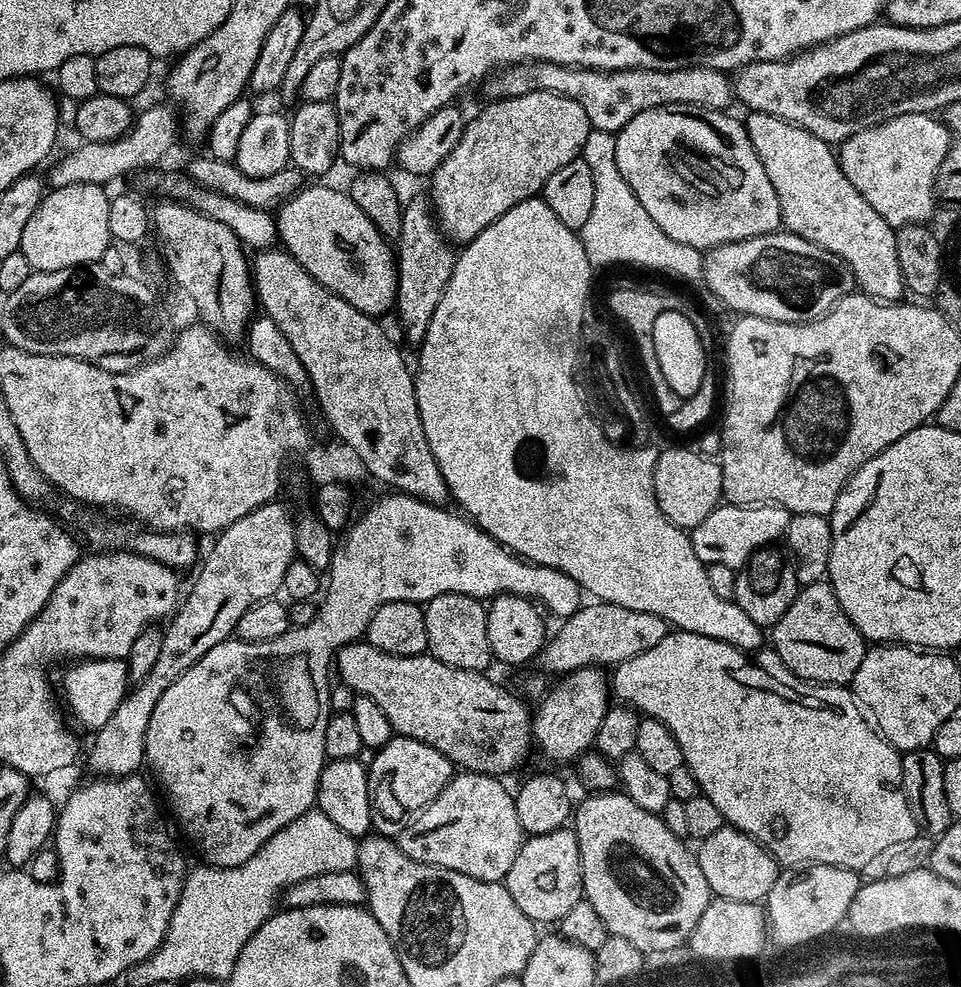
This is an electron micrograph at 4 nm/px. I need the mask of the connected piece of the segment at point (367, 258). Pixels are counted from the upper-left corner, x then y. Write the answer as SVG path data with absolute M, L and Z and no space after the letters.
M324 182L309 183L312 184L309 188L307 188L307 186L301 187L299 190L293 192L292 195L280 205L274 216L279 243L283 245L286 251L289 252L323 288L329 288L335 296L342 297L346 302L350 302L350 306L362 310L368 316L373 318L383 317L383 312L386 311L388 307L391 309L396 303L396 257L394 255L393 245L388 245L391 243L377 230L374 226L374 222L370 222L370 218L366 218L366 214L362 214L362 210L359 206L348 197L347 191L340 189L339 192L336 188L327 188L326 185L320 183Z

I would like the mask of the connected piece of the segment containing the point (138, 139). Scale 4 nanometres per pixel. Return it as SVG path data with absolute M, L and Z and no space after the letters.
M167 103L164 104L152 104L141 116L139 113L139 115L133 119L128 132L122 134L116 140L111 140L110 142L84 142L79 145L81 148L76 148L73 152L66 153L65 156L61 158L60 164L54 165L52 173L46 176L47 183L51 185L52 188L61 188L62 186L68 186L70 184L98 184L104 186L107 185L107 180L116 180L126 172L134 172L138 168L148 170L156 166L156 163L171 150L172 143L176 140L176 132L178 136L177 113L173 111Z

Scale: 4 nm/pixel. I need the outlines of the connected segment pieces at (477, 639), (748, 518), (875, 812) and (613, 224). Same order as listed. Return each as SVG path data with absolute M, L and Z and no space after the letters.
M438 594L423 605L426 618L426 638L428 652L438 662L462 670L487 673L494 664L490 650L490 638L486 630L488 610L483 600L475 600L466 594Z
M721 503L713 512L706 514L698 526L691 528L694 554L698 554L706 566L717 564L739 570L759 548L775 545L783 537L789 515L787 510L777 504Z
M672 630L666 638L662 638L662 642L658 642L658 646L653 646L643 654L615 665L610 672L610 692L615 699L616 696L620 699L617 701L621 705L631 705L637 712L662 722L671 730L678 746L682 746L686 767L690 774L694 774L694 778L698 778L698 786L703 796L710 798L710 802L718 806L725 825L737 828L739 832L745 832L747 836L757 840L775 858L777 865L829 864L862 870L866 862L870 862L870 858L886 850L886 846L894 846L894 842L910 842L910 838L917 836L918 829L914 822L914 814L910 814L906 794L900 789L901 753L897 752L896 748L869 723L861 705L847 687L814 684L802 680L778 659L775 651L764 651L757 650L751 654L739 652L734 646L721 640L706 638L693 632Z
M593 130L586 138L586 146L582 159L594 174L594 206L590 209L590 218L586 218L584 227L579 229L580 241L590 261L597 269L607 264L637 264L640 268L657 268L660 272L669 272L672 276L681 276L684 280L699 281L704 274L704 256L701 249L674 242L661 228L654 218L644 209L644 203L636 197L636 192L626 182L622 170L618 170L618 158L614 158L616 137L610 132Z

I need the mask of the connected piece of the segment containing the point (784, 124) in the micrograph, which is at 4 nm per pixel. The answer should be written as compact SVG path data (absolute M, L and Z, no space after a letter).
M748 112L746 118L748 120L743 121L743 126L778 194L783 227L794 235L801 236L803 240L811 240L820 248L825 248L827 252L838 254L852 267L859 291L875 296L877 300L899 301L903 297L900 295L905 295L906 289L902 270L898 266L896 229L888 225L886 218L882 218L882 214L878 214L878 210L874 210L874 206L870 206L870 202L866 202L866 198L853 186L850 178L846 178L833 145L810 134L810 130L777 116Z

